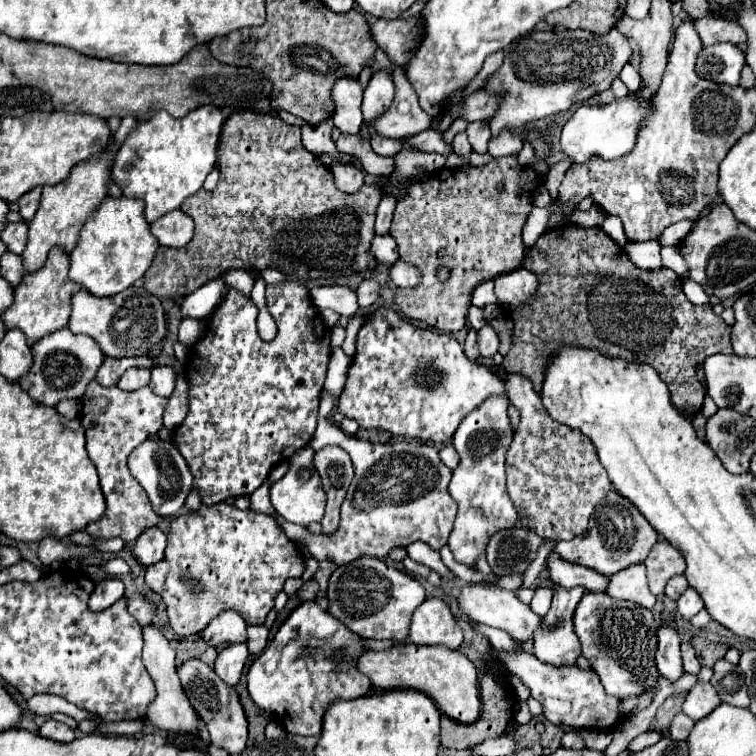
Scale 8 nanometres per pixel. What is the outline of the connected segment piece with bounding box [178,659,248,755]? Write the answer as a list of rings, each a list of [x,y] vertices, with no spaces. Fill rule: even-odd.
[[[198,659],[186,661],[178,669],[178,675],[180,675],[182,687],[188,695],[188,701],[192,703],[196,713],[204,719],[204,723],[210,731],[212,743],[226,749],[230,755],[242,753],[246,747],[246,739],[248,739],[248,721],[246,721],[246,715],[244,715],[244,709],[242,709],[236,689],[226,687],[226,683],[222,683],[222,679],[218,679],[214,669],[210,669],[206,663],[202,663]]]

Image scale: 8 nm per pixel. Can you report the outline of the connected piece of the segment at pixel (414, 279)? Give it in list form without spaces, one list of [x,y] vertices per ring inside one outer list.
[[[398,259],[392,267],[390,267],[390,279],[394,281],[396,287],[418,287],[420,283],[420,271],[418,267]]]

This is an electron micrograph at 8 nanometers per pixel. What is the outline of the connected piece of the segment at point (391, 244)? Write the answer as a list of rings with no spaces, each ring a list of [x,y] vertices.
[[[376,235],[372,239],[372,255],[376,261],[392,265],[400,255],[398,255],[398,245],[390,235]]]

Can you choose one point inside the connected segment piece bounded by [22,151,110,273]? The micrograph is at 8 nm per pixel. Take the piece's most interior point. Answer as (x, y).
(66, 206)

